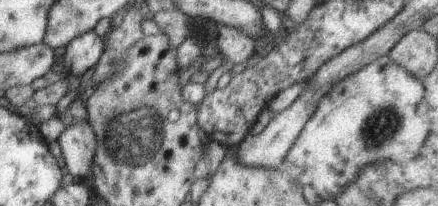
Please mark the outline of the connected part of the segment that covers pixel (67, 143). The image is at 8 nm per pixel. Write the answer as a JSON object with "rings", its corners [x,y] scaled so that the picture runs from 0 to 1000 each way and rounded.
{"rings":[[[167,583],[132,665],[139,709],[148,835],[158,835],[171,879],[189,879],[208,845],[210,786],[224,689],[215,631],[199,583]]]}

